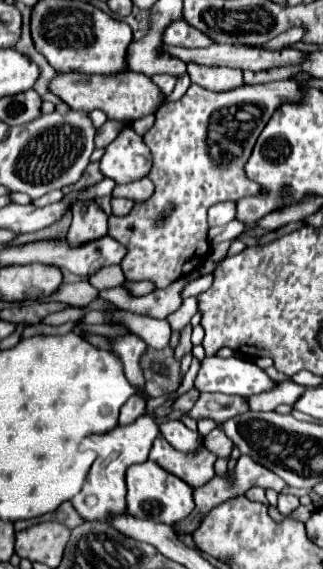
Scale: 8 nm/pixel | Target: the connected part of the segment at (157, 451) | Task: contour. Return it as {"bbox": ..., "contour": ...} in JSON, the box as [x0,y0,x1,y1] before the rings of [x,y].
{"bbox":[150,437,216,487],"contour":[[[158,437],[150,451],[150,459],[168,473],[186,481],[190,487],[200,487],[214,477],[216,455],[206,451],[204,447],[194,455],[186,455],[176,451],[164,437]]]}

